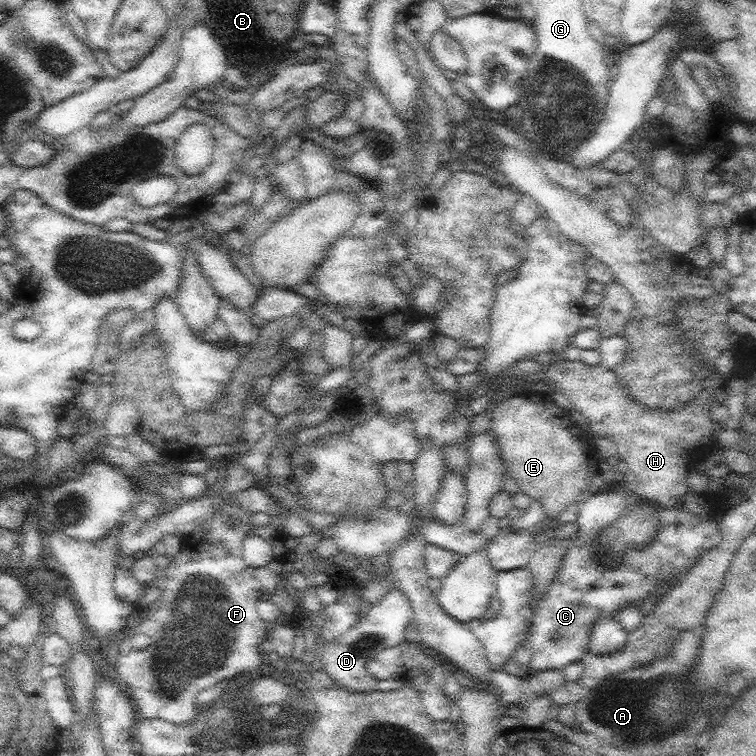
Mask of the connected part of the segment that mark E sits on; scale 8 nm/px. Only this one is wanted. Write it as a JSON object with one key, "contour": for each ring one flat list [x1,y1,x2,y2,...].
{"contour":[[536,393,533,398,504,399,494,410,490,425,490,432,496,434,500,444,507,473,523,493,544,505,546,519,550,521,570,504,579,503,589,493,592,478,601,474,602,455,588,433,547,393]]}

